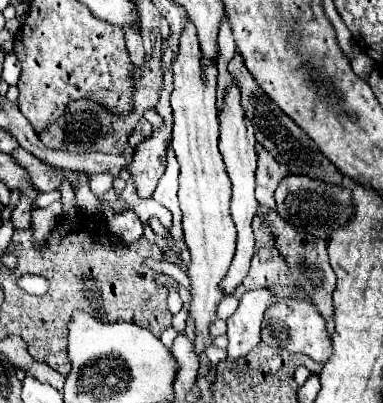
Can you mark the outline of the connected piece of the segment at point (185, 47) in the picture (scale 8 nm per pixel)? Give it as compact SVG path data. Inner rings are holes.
M186 19L180 41L178 55L172 63L174 89L170 103L174 109L172 127L172 149L180 163L180 209L182 209L182 229L184 239L190 249L188 277L192 301L188 303L188 317L194 321L194 351L202 355L212 345L210 325L216 319L218 303L224 297L220 281L226 277L234 247L236 247L236 227L230 217L230 179L218 149L218 109L216 109L216 63L204 65L204 55L200 53L200 43L192 21Z

